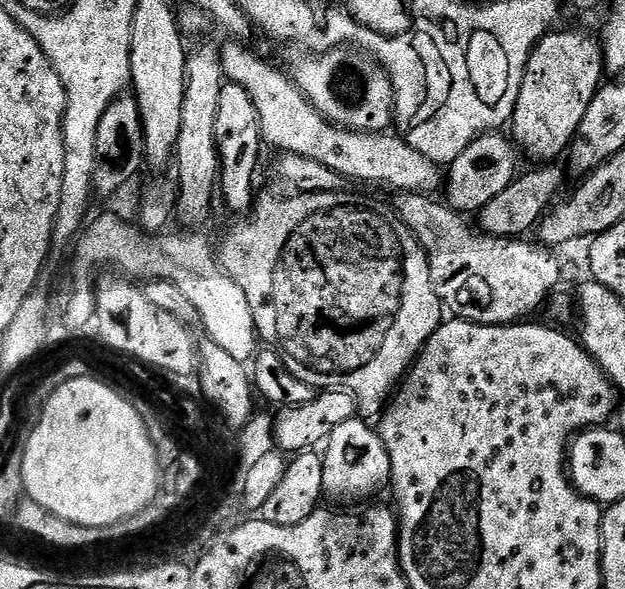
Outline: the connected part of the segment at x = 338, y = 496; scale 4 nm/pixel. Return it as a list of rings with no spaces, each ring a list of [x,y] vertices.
[[[354,418],[344,422],[340,427],[335,428],[325,443],[323,450],[323,469],[322,488],[324,497],[334,505],[341,504],[358,505],[360,499],[365,500],[371,497],[379,487],[386,487],[391,479],[391,465],[389,464],[388,453],[385,452],[384,444],[380,440],[378,431],[371,425],[367,426],[361,422],[362,419]]]

